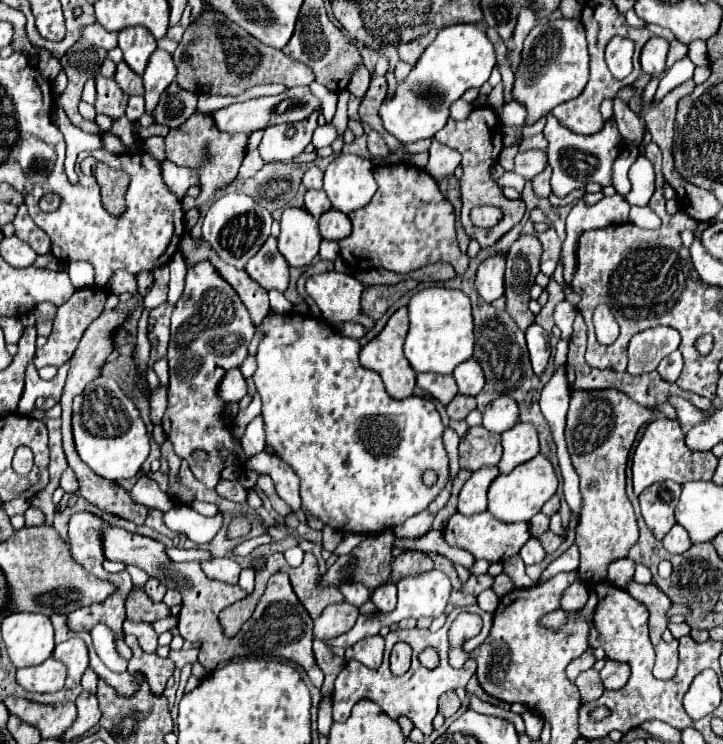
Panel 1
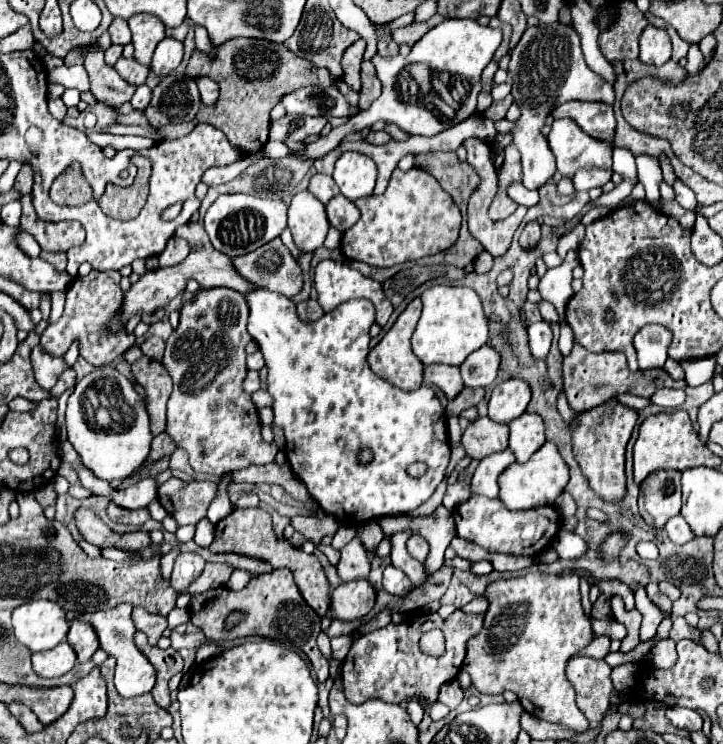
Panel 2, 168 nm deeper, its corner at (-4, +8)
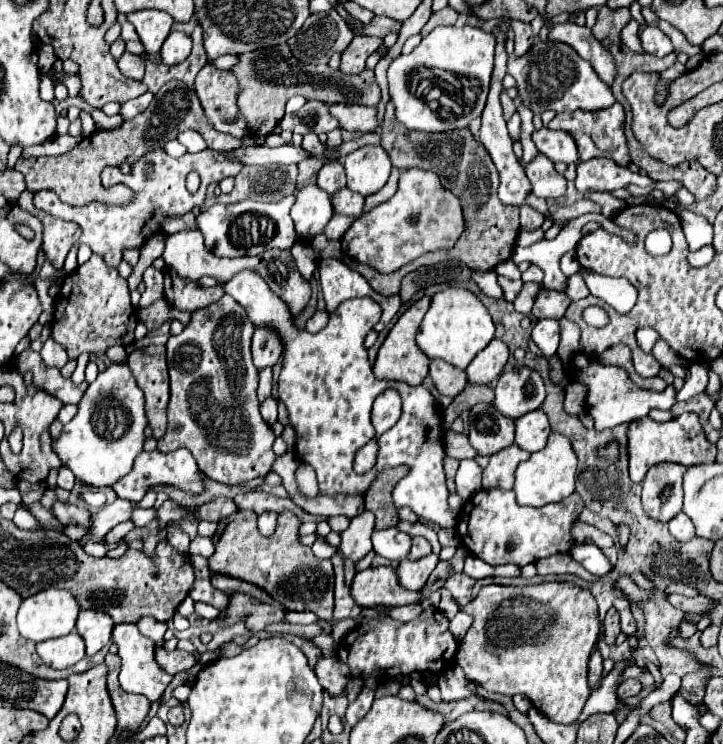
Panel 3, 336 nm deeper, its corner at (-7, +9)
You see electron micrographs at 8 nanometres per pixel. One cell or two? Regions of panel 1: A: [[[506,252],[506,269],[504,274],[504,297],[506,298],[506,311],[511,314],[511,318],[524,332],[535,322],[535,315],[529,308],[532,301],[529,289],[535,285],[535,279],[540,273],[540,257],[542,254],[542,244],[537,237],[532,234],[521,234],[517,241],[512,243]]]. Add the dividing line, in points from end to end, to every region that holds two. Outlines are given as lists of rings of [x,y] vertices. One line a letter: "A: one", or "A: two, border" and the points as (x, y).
A: one

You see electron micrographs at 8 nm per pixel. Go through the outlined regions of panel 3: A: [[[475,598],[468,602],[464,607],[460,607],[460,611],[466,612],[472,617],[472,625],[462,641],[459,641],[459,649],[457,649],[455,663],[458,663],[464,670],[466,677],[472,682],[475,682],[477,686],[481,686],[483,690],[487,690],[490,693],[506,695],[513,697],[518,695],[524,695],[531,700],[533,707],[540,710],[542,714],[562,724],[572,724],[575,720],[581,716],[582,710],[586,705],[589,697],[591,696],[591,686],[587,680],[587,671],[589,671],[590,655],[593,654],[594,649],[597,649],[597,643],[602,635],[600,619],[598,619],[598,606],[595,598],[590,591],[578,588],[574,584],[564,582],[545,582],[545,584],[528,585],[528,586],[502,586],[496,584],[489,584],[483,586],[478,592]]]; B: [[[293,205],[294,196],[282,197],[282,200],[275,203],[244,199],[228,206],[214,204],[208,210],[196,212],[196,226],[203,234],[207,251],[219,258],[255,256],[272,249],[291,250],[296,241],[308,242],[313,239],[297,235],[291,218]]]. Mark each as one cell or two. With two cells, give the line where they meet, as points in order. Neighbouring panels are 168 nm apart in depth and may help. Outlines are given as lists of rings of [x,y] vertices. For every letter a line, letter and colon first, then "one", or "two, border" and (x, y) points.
A: one
B: one

